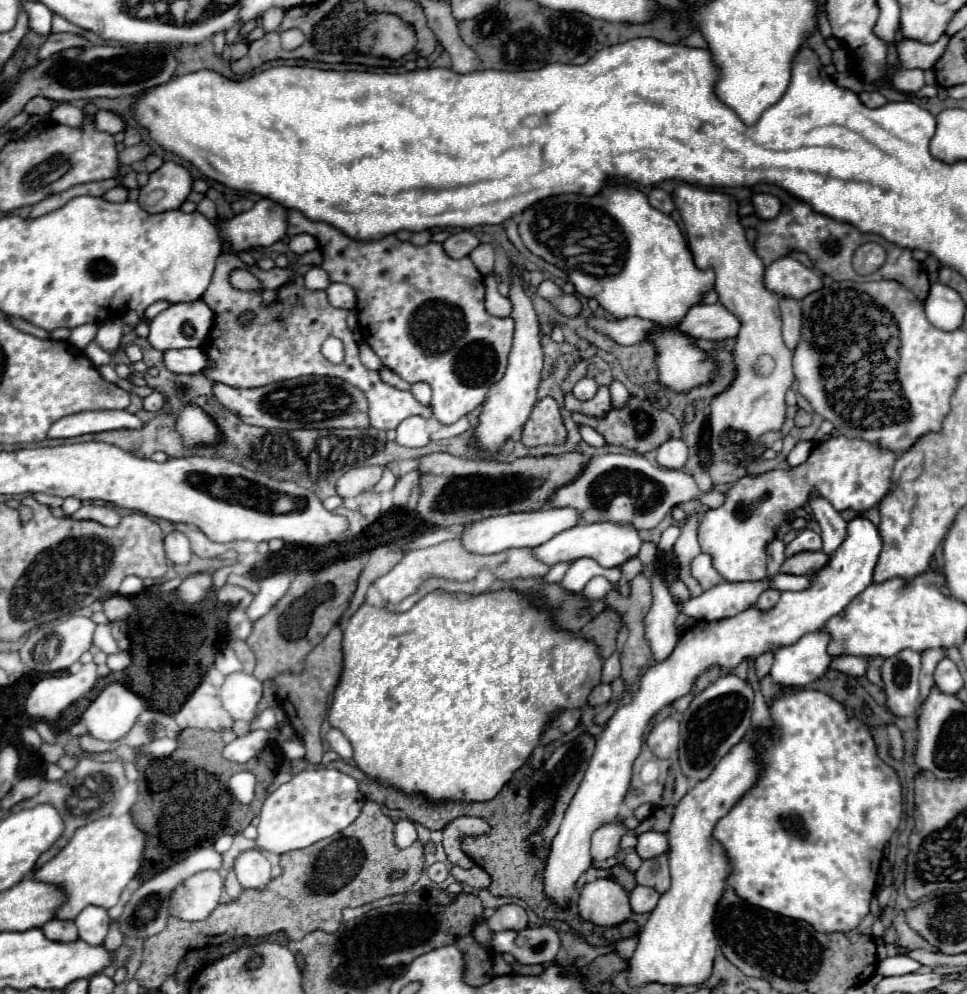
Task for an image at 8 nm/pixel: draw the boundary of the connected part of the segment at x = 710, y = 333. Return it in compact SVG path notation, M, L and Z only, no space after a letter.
M695 305L679 325L683 333L697 339L735 339L739 335L739 317L731 315L723 305Z

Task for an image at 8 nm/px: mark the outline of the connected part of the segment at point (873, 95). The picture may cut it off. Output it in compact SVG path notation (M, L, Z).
M865 91L865 93L859 93L859 99L867 105L867 107L881 107L887 103L887 99L877 93L877 91Z

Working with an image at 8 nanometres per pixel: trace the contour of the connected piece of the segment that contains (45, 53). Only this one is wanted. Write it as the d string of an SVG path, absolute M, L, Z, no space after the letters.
M51 33L47 41L39 49L39 59L47 59L59 51L67 51L73 47L87 47L89 41L77 33Z

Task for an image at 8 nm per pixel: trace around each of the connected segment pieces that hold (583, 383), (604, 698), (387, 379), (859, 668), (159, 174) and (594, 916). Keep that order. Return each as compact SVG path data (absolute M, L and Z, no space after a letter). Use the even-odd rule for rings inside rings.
M591 377L581 379L581 381L575 385L575 389L573 389L573 395L575 395L579 401L589 401L589 399L595 397L595 393L597 393L597 383L595 383L595 379L591 379Z
M601 683L601 685L595 687L593 693L589 695L589 705L593 705L593 707L601 707L601 705L609 703L609 699L611 699L611 685Z
M383 367L383 369L379 371L379 377L383 379L383 383L393 385L393 387L397 387L397 389L409 389L409 387L411 387L407 381L403 381L399 375L395 375L395 373L393 373L391 369L387 369L387 367Z
M841 655L833 661L829 670L848 675L848 677L857 678L866 674L868 668L868 659L853 655Z
M167 161L155 173L151 173L149 183L141 189L141 205L147 213L165 213L179 209L191 193L191 185L193 181L189 171L183 165ZM153 191L161 193L159 201L155 201L155 205L145 205L143 195L151 195Z
M613 879L587 883L579 895L579 913L599 927L615 927L631 917L629 895Z

